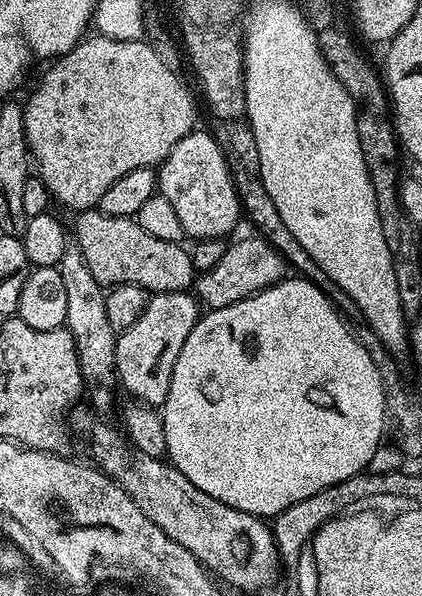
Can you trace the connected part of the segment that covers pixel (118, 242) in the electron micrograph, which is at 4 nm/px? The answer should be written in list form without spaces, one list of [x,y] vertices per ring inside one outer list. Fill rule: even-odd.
[[[97,209],[80,211],[74,216],[74,246],[81,249],[89,273],[110,289],[121,285],[137,285],[149,293],[161,291],[187,291],[197,278],[195,267],[191,263],[190,250],[183,243],[161,241],[136,223],[134,218],[109,217]]]

